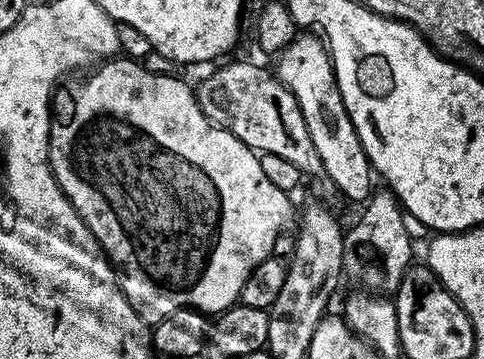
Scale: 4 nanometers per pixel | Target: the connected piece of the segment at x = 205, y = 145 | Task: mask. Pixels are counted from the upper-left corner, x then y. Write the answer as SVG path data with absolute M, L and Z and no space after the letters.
M113 57L99 64L89 75L92 76L81 85L80 92L60 89L52 96L48 164L52 166L56 183L62 193L66 193L70 205L74 205L78 217L82 217L82 221L107 255L126 301L130 301L134 313L138 313L138 317L149 325L155 325L183 307L192 307L195 311L215 317L221 311L237 306L242 285L246 285L252 270L271 256L276 235L293 226L294 211L292 215L289 192L276 188L266 178L266 173L262 173L260 155L257 152L250 150L242 141L238 141L238 137L234 137L226 129L216 127L206 118L200 108L200 102L196 99L195 90L191 86L188 88L182 80L175 79L172 75L147 71L144 65L127 57Z

